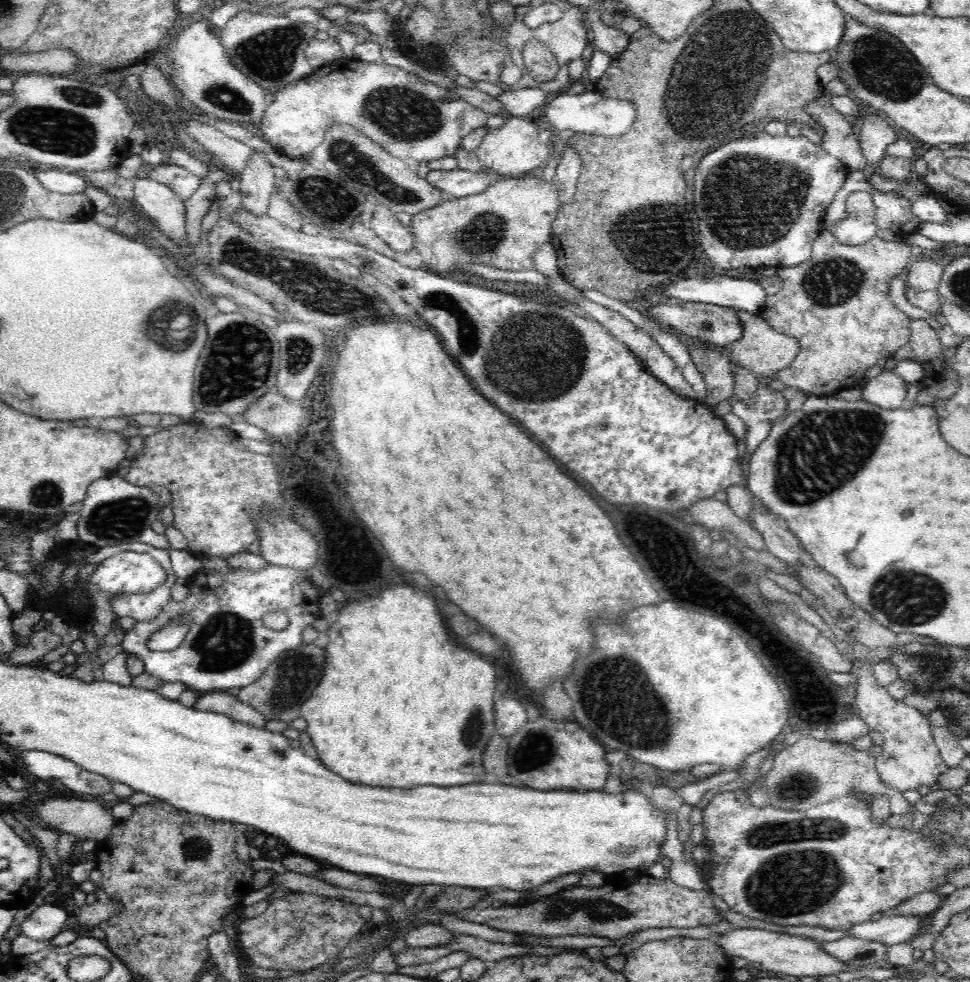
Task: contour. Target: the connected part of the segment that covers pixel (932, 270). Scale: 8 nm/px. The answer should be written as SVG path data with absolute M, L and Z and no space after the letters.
M927 258L914 259L903 276L905 286L918 292L936 290L941 282L942 268Z

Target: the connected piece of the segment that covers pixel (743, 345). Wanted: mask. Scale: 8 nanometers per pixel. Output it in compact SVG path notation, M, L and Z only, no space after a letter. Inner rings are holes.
M740 311L736 315L742 323L742 338L738 338L727 346L731 354L732 366L748 369L759 379L767 380L778 371L790 366L790 363L800 351L798 339L772 329L768 322L760 317L760 314L753 315L746 311Z

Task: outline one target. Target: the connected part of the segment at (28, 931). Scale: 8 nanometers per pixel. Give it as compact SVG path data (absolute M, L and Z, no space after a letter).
M46 903L31 912L20 924L18 934L32 940L49 940L58 936L67 923L70 913L59 904Z

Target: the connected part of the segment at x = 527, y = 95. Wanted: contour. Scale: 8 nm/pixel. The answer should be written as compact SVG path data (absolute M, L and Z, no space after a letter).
M540 88L508 90L496 94L505 116L524 117L528 112L549 101L550 96Z

